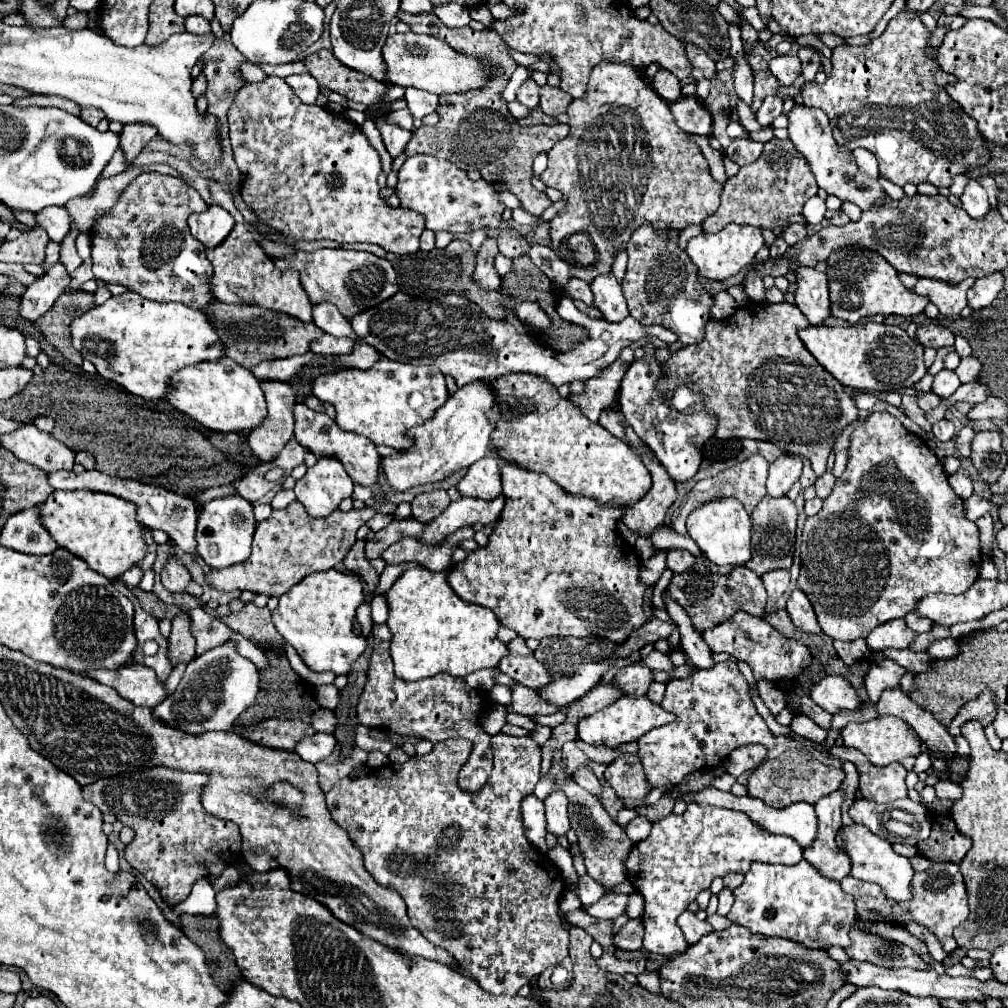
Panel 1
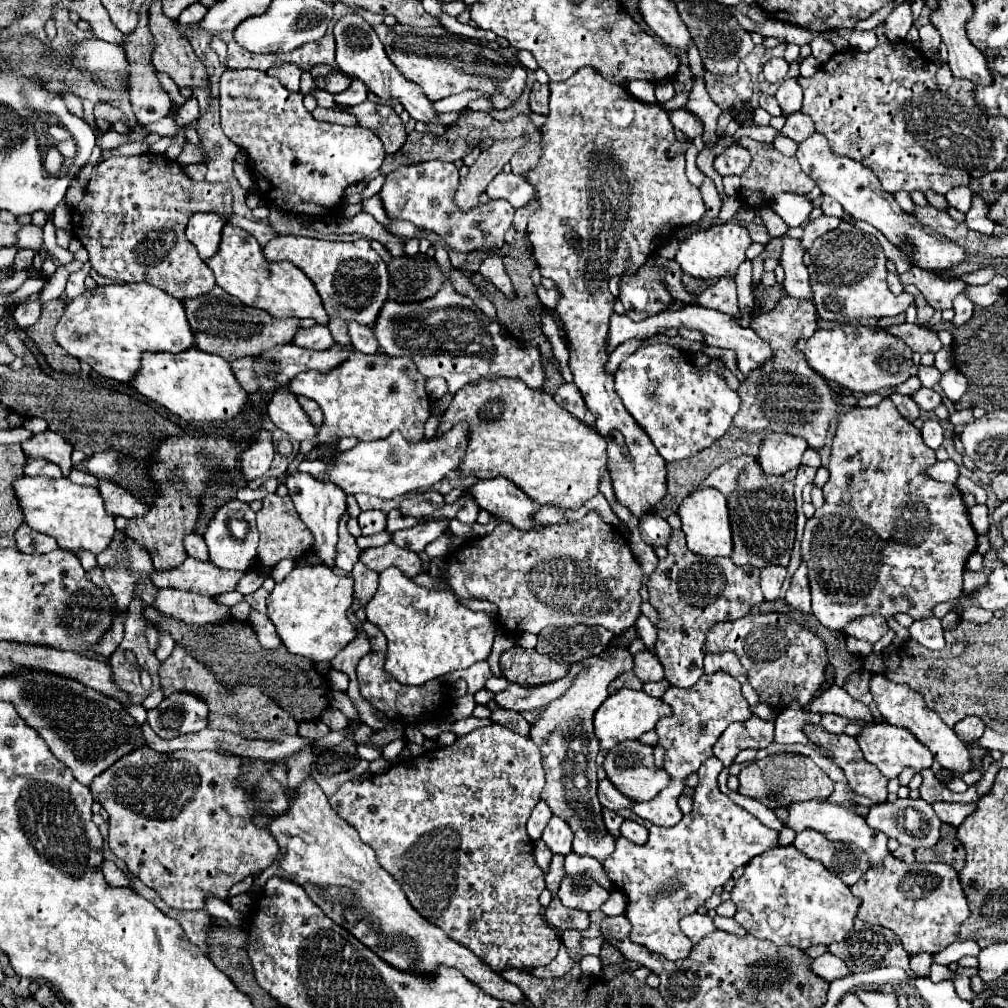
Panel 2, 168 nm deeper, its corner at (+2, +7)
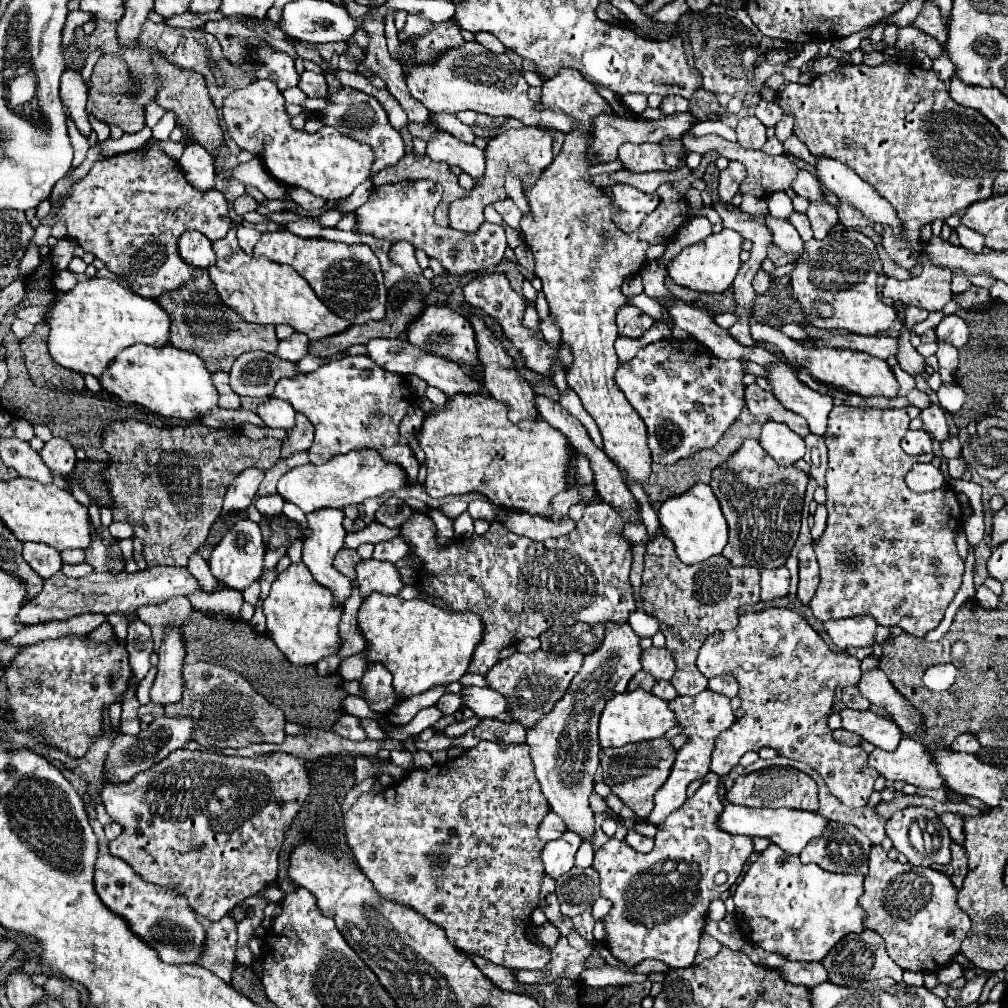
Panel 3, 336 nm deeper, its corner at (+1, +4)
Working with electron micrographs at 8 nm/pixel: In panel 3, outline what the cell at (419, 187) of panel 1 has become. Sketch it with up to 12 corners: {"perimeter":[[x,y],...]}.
{"perimeter":[[404,180],[374,188],[358,232],[408,240],[452,274],[492,270],[506,234],[438,228],[442,186]]}

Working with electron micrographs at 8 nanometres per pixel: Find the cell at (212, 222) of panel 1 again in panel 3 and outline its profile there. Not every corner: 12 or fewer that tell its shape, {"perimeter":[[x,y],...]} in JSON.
{"perimeter":[[184,232],[178,252],[196,268],[216,264],[202,232]]}

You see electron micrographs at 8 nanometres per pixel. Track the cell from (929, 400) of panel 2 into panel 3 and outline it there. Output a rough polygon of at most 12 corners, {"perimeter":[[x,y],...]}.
{"perimeter":[[938,404],[924,408],[920,418],[932,438],[946,438],[946,414]]}

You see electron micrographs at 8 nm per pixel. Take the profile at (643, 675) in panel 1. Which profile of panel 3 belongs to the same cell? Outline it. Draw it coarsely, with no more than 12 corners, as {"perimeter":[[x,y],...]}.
{"perimeter":[[666,648],[642,654],[642,670],[656,680],[670,680],[676,670]]}

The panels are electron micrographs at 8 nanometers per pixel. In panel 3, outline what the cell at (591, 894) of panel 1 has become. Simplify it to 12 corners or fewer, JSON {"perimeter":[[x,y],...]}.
{"perimeter":[[582,844],[574,856],[574,866],[590,868],[594,862],[592,844]]}

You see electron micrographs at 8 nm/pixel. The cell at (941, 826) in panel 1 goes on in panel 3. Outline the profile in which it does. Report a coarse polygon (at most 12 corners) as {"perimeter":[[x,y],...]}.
{"perimeter":[[958,842],[950,844],[952,860],[946,866],[934,866],[950,876],[960,890],[966,876],[966,852]]}

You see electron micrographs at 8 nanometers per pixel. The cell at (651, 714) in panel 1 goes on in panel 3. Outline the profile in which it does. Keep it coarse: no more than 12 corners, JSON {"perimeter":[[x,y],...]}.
{"perimeter":[[642,688],[600,716],[600,746],[660,738],[676,726],[668,702]]}

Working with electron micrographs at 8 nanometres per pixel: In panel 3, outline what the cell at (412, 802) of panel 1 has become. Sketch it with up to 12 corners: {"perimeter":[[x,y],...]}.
{"perimeter":[[480,740],[342,814],[384,898],[542,970],[530,746]]}

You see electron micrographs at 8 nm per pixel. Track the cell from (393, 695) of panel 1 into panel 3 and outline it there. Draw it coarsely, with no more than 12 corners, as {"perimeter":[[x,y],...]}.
{"perimeter":[[380,662],[366,664],[360,690],[368,708],[388,716],[404,700]]}

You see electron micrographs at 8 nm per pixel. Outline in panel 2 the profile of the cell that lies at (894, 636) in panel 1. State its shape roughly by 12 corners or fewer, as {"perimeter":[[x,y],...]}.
{"perimeter":[[881,615],[845,625],[847,637],[877,643],[889,627]]}

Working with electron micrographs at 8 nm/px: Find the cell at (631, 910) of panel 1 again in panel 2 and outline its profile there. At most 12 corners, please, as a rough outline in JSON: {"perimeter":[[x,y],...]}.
{"perimeter":[[611,891],[601,905],[605,915],[623,915],[625,895]]}

